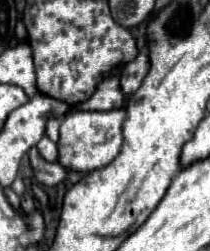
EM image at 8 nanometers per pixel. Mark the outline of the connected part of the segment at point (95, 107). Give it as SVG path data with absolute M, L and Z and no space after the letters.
M113 71L113 75L107 77L87 101L79 103L77 109L81 109L81 111L111 111L111 109L123 107L123 103L125 103L125 97L119 87L119 71Z

